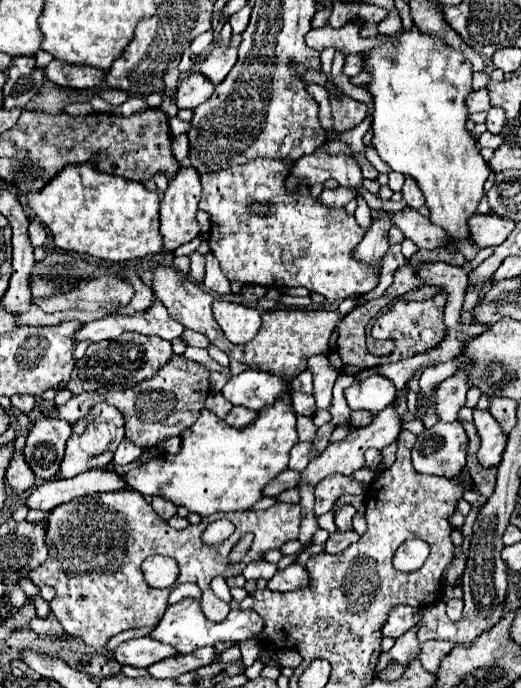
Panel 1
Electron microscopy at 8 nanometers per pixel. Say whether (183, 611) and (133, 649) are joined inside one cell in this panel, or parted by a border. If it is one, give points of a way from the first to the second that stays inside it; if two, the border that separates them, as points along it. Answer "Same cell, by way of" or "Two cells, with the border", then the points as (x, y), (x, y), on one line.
Two cells, with the border (149, 636), (151, 637), (151, 639), (164, 642), (164, 644), (171, 644), (174, 648), (176, 648), (176, 650), (179, 653)

